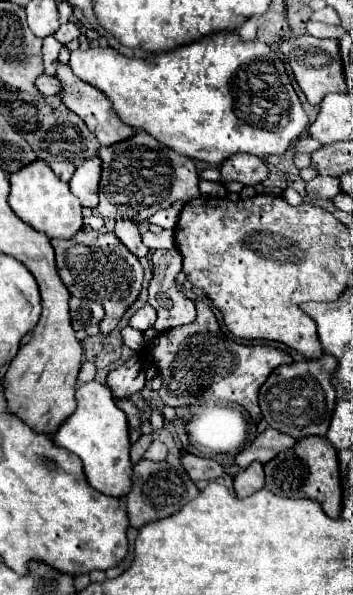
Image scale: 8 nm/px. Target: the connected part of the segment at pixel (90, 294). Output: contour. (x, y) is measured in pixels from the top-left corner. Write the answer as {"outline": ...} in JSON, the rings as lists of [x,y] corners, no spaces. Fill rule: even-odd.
{"outline":[[[80,230],[70,240],[52,240],[54,252],[56,252],[56,268],[70,290],[72,296],[88,298],[104,306],[106,316],[100,324],[100,332],[108,334],[116,328],[118,320],[126,312],[126,308],[138,298],[142,288],[142,276],[144,270],[138,262],[138,258],[112,234],[100,234],[94,230]]]}

